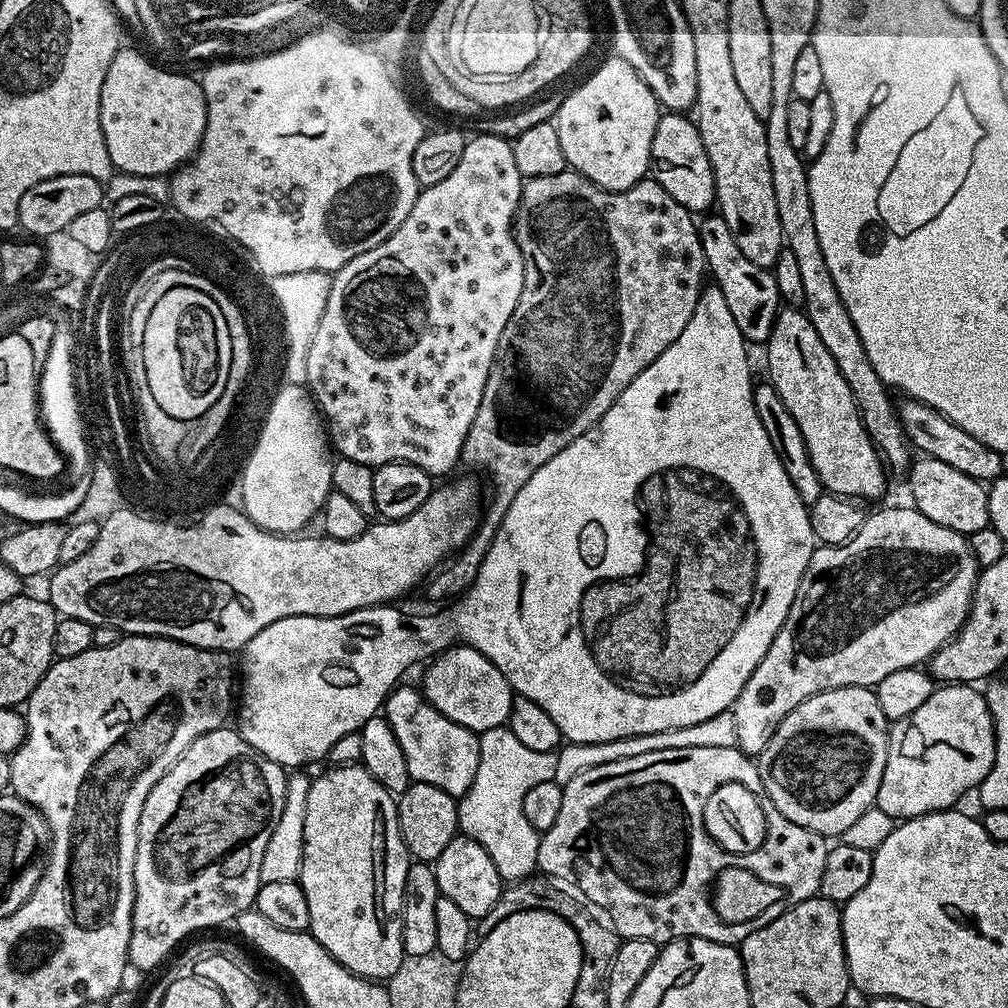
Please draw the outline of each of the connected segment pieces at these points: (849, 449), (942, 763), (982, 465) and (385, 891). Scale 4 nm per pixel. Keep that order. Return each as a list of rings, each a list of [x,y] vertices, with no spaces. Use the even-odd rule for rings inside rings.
[[[796,306],[781,307],[766,347],[767,379],[778,390],[778,398],[782,398],[786,410],[790,410],[790,418],[798,422],[810,462],[818,470],[825,489],[857,502],[878,499],[884,492],[886,465],[862,422],[854,394],[850,394],[850,386],[842,378],[842,370],[830,358],[830,350],[826,350],[814,326],[810,326],[808,315]]]
[[[945,683],[943,686],[937,687],[930,694],[930,698],[926,698],[926,702],[922,702],[922,706],[918,706],[918,710],[914,710],[914,714],[908,720],[898,720],[891,725],[888,733],[888,757],[886,758],[886,770],[882,770],[882,782],[878,786],[878,794],[876,795],[875,807],[881,808],[886,814],[890,814],[893,821],[908,822],[914,816],[925,816],[926,814],[940,814],[951,804],[956,804],[968,791],[979,789],[982,778],[986,778],[986,774],[990,774],[990,766],[994,762],[994,732],[992,730],[992,719],[990,718],[990,710],[984,701],[984,693],[979,687],[970,684],[953,684]]]
[[[904,398],[901,401],[898,404],[900,421],[904,433],[908,436],[909,445],[915,451],[917,448],[917,453],[938,458],[938,462],[946,462],[946,466],[954,466],[954,470],[981,482],[991,482],[1005,471],[1005,457],[990,446],[986,446],[986,442],[978,442],[974,434],[966,434],[962,426],[950,422],[950,418],[946,418],[929,404],[911,398]]]
[[[342,764],[329,767],[329,772],[324,772],[313,779],[310,794],[306,794],[306,830],[304,831],[304,849],[302,850],[302,870],[298,883],[306,894],[306,906],[310,906],[310,922],[308,927],[314,939],[326,949],[342,967],[351,970],[355,976],[364,976],[367,980],[387,982],[394,974],[398,974],[398,966],[404,961],[404,947],[402,946],[402,918],[400,911],[404,905],[404,887],[406,886],[406,870],[410,863],[408,847],[400,833],[398,810],[396,809],[397,797],[378,783],[372,775],[365,770],[364,765]]]

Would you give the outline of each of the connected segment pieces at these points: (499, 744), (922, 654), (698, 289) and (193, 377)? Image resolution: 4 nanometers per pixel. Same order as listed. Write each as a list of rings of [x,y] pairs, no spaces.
[[[506,726],[486,730],[479,733],[479,737],[478,774],[474,774],[470,790],[458,800],[459,831],[478,842],[478,846],[482,846],[482,850],[486,850],[490,858],[494,858],[494,866],[498,866],[500,877],[513,882],[537,871],[536,859],[541,838],[541,833],[536,832],[530,822],[526,822],[522,798],[528,793],[530,786],[557,779],[559,755],[556,752],[530,750],[530,746],[518,742],[518,738],[514,738],[514,734]]]
[[[907,507],[869,511],[858,534],[845,544],[817,546],[812,552],[786,622],[780,624],[778,634],[770,640],[770,650],[766,650],[730,709],[736,723],[737,745],[747,756],[759,757],[782,718],[802,706],[806,698],[835,688],[875,689],[886,674],[931,661],[932,655],[960,631],[978,575],[969,537],[938,526],[915,507]]]
[[[565,170],[558,174],[546,174],[546,178],[527,178],[520,189],[520,201],[516,217],[512,220],[512,235],[518,242],[518,250],[522,254],[522,294],[518,294],[518,306],[514,306],[514,314],[510,314],[510,322],[506,322],[506,330],[502,330],[502,338],[498,338],[496,360],[490,366],[490,378],[486,378],[486,390],[482,390],[482,402],[478,405],[478,414],[474,414],[474,422],[470,422],[470,434],[466,434],[466,442],[462,446],[460,464],[473,468],[476,472],[485,472],[492,483],[492,501],[487,501],[482,512],[482,519],[476,525],[474,533],[459,553],[447,561],[427,581],[428,596],[432,600],[444,600],[459,597],[478,578],[478,570],[490,550],[500,529],[502,518],[512,511],[512,503],[518,490],[528,487],[528,483],[536,479],[536,473],[547,464],[551,464],[558,450],[566,450],[570,442],[581,439],[595,424],[608,415],[617,400],[623,397],[626,386],[634,382],[664,352],[679,341],[682,330],[686,330],[686,322],[693,318],[698,306],[698,298],[706,287],[706,265],[702,254],[700,230],[693,213],[674,202],[660,183],[651,178],[639,180],[621,192],[611,192],[586,178],[580,172]]]
[[[169,288],[152,308],[143,353],[157,409],[174,419],[199,421],[227,387],[232,344],[226,318],[214,298],[194,288]]]

